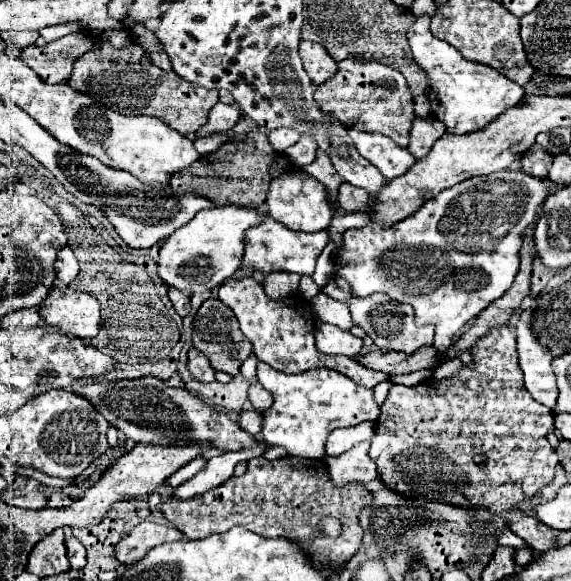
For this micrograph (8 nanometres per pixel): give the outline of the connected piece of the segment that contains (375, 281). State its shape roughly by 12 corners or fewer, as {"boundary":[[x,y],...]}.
{"boundary":[[465,180],[335,274],[435,324],[435,350],[501,298],[553,182]]}

